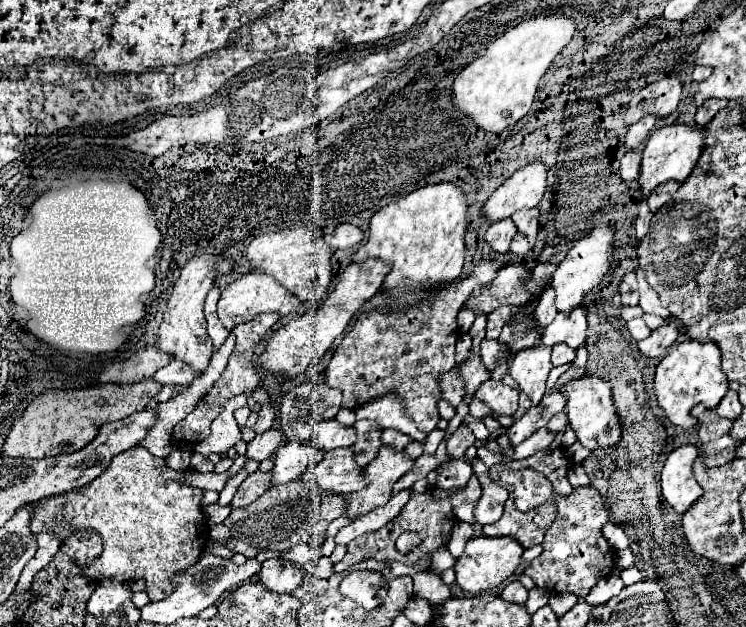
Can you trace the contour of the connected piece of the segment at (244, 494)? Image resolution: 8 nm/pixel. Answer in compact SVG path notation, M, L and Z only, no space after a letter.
M255 471L251 473L237 489L231 507L247 507L249 503L253 503L257 497L261 497L267 489L271 487L271 475L269 473L261 473Z

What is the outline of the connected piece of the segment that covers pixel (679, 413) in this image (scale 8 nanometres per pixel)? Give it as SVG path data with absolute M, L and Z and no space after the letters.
M689 339L689 341L683 341L679 345L671 347L667 357L663 357L659 361L655 379L653 379L653 391L657 397L657 405L665 411L665 417L673 425L679 425L683 429L693 427L697 423L697 419L691 417L689 411L697 403L703 403L707 409L715 409L719 405L723 395L729 391L727 377L723 375L719 361L721 361L721 355L719 355L719 347L715 347L715 343L711 343L711 341L699 343L695 339Z

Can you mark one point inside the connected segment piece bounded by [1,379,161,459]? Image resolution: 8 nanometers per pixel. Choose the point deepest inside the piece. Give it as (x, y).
(58, 421)

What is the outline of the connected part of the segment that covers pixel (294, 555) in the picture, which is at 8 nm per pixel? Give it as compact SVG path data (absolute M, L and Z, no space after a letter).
M299 543L299 545L291 547L289 551L281 553L279 559L287 559L287 561L291 561L291 563L303 567L307 561L319 559L319 557L321 557L321 547L313 547L313 545L309 545L309 543Z

